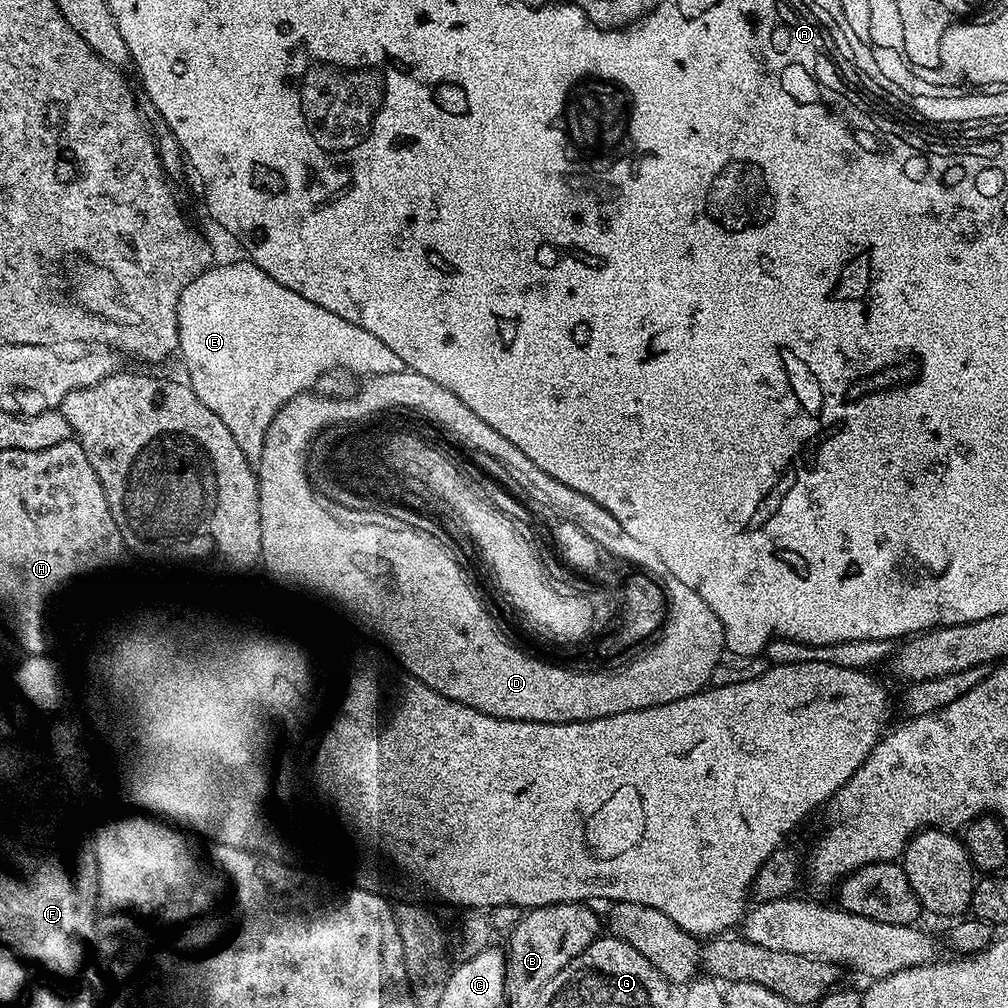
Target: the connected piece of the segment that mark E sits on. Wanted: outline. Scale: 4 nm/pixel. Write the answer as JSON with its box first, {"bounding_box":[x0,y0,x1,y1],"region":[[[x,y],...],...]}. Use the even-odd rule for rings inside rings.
{"bounding_box":[178,258,405,462],"region":[[[241,258],[241,260],[234,261],[233,264],[219,264],[200,272],[198,278],[194,278],[194,282],[190,282],[190,286],[186,286],[186,290],[182,290],[182,298],[178,302],[178,338],[180,339],[178,356],[184,359],[184,368],[188,371],[189,376],[187,379],[190,381],[194,394],[198,394],[198,398],[202,402],[206,402],[206,406],[210,406],[210,410],[214,410],[214,414],[218,414],[218,418],[222,418],[222,422],[226,422],[226,430],[230,430],[230,434],[234,434],[234,442],[238,442],[238,446],[242,446],[242,454],[246,454],[248,460],[258,462],[262,458],[266,434],[276,416],[276,411],[296,396],[307,393],[311,389],[308,387],[311,384],[313,387],[319,381],[322,373],[329,372],[332,368],[342,368],[349,374],[361,372],[364,378],[371,378],[405,371],[402,358],[398,358],[398,354],[394,354],[394,350],[390,350],[390,346],[384,345],[375,334],[370,334],[370,330],[362,330],[362,326],[354,326],[354,322],[346,322],[346,318],[338,318],[338,314],[330,314],[330,310],[322,310],[322,306],[310,302],[310,298],[302,298],[302,294],[294,294],[294,290],[286,290],[286,286],[274,282],[274,278],[270,278],[270,274],[266,274],[251,260]]]}

